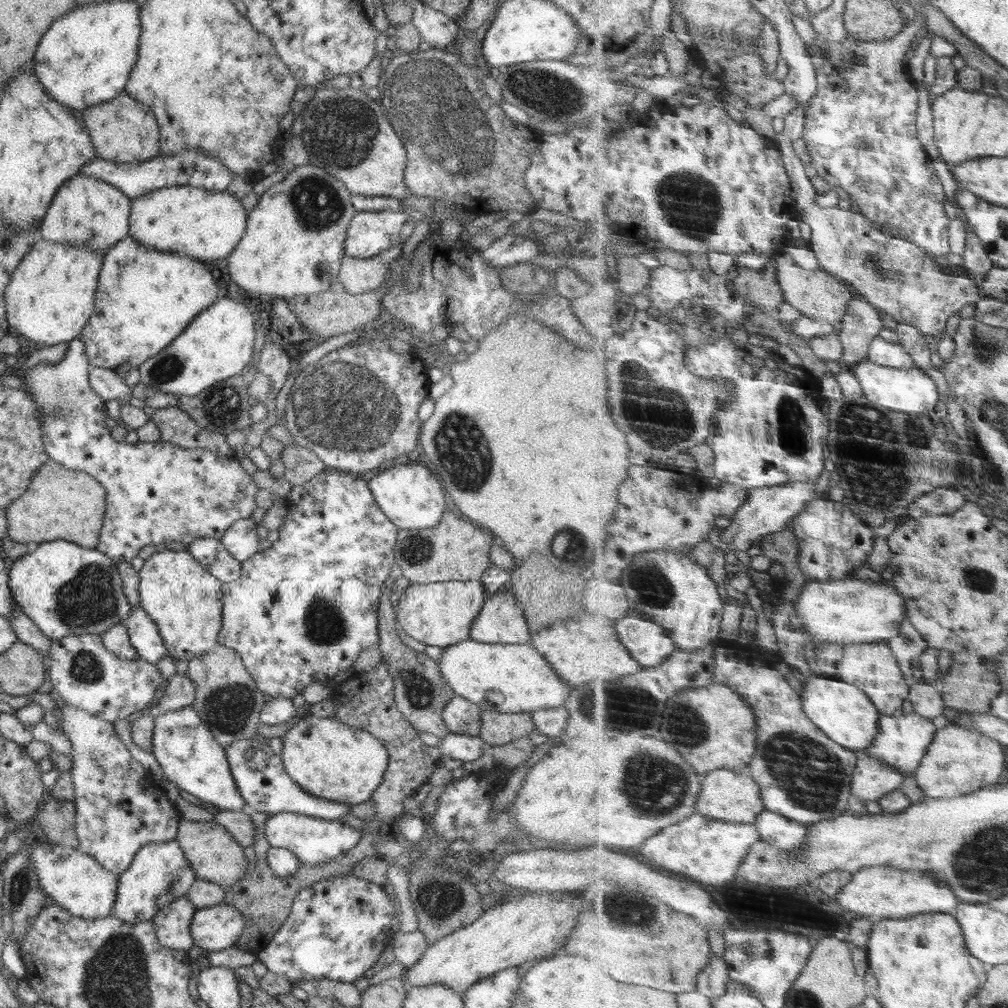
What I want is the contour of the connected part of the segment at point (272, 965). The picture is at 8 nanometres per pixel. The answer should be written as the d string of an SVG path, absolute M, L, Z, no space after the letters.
M346 870L342 875L336 874L336 876L328 877L312 886L308 886L299 890L293 898L290 914L285 920L284 924L279 928L279 931L273 936L273 939L268 943L265 949L257 952L257 961L262 961L266 965L266 969L274 974L282 974L286 976L286 979L294 984L298 981L302 981L302 978L309 979L325 979L328 978L338 983L355 983L363 977L365 972L372 968L372 965L379 960L380 953L391 944L391 936L393 931L391 928L391 922L396 911L397 904L392 901L392 897L386 893L382 885L374 884L373 882L358 878L354 876L352 872Z

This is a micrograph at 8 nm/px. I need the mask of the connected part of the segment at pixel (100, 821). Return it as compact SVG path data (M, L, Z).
M59 701L59 707L60 719L49 719L72 744L69 757L73 760L70 771L75 796L77 849L118 876L127 870L142 847L175 838L179 822L172 816L174 810L170 806L162 808L162 804L154 802L156 798L150 796L150 790L142 790L146 769L132 758L113 723L63 701Z

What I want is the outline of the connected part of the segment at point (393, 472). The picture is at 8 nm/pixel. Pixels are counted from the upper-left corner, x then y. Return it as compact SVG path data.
M404 461L400 466L394 466L374 478L368 478L368 489L372 491L380 511L384 512L399 529L432 528L440 522L444 512L448 510L440 480L428 470L427 466L416 462Z

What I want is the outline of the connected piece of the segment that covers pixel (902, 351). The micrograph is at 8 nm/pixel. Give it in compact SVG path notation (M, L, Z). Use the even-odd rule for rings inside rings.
M881 336L876 337L872 343L868 359L884 366L899 369L914 368L917 363L910 351L901 342L890 342Z

